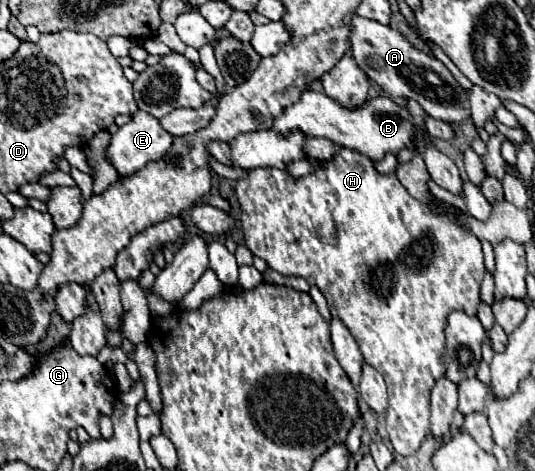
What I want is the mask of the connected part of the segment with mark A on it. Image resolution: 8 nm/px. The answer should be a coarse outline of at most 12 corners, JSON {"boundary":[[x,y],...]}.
{"boundary":[[352,19],[356,63],[436,119],[470,117],[468,91],[430,51]]}

